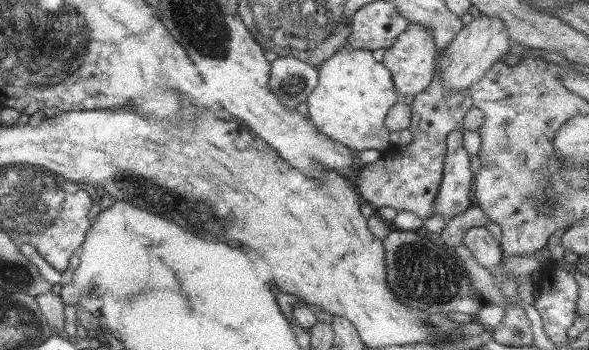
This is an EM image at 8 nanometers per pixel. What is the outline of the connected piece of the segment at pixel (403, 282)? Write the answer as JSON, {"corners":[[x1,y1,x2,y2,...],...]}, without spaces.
{"corners":[[402,230,391,231,386,239,383,239,383,246,386,283,402,303,430,313,458,311,472,316,478,314,484,301,472,298,474,287,450,248,428,234]]}

